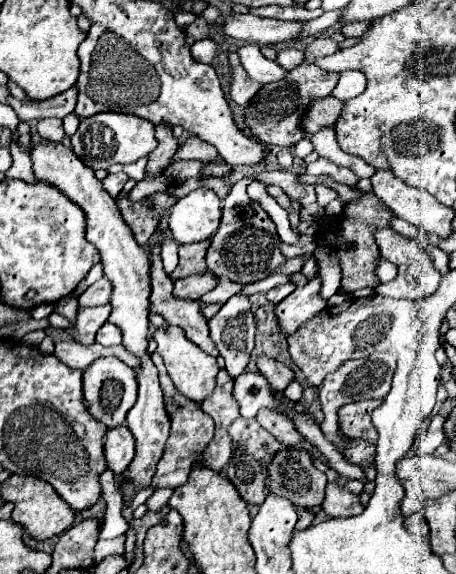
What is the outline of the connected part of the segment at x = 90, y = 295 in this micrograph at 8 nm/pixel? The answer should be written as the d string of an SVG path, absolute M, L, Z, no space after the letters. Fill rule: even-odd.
M102 276L98 282L94 282L94 284L78 298L78 306L102 306L102 304L108 304L110 292L112 292L110 280L108 280L106 276Z

